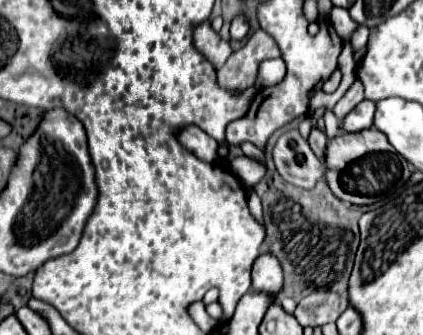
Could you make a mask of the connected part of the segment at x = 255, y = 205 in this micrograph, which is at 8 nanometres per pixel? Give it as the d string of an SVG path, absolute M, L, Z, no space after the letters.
M243 183L243 187L245 187L245 193L247 193L247 201L249 201L249 209L251 209L251 213L255 215L255 219L259 221L259 223L263 223L263 217L261 217L261 201L259 201L259 197L253 193L253 189L249 189L245 183Z

